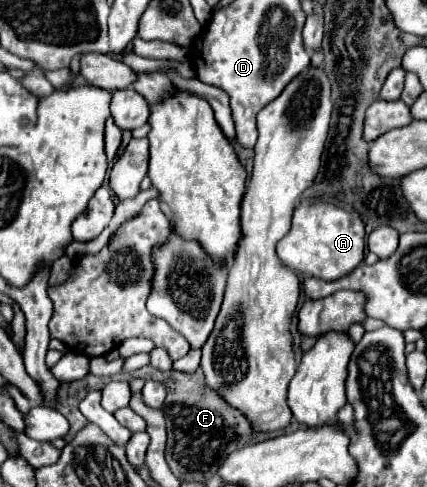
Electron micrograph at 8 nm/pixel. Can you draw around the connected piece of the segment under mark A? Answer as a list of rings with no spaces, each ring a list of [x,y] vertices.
[[[318,199],[300,203],[294,209],[292,229],[284,239],[280,239],[278,255],[284,261],[284,265],[294,271],[324,281],[334,281],[342,275],[348,275],[364,261],[364,241],[364,223],[360,215],[352,209],[352,205],[336,205]]]

